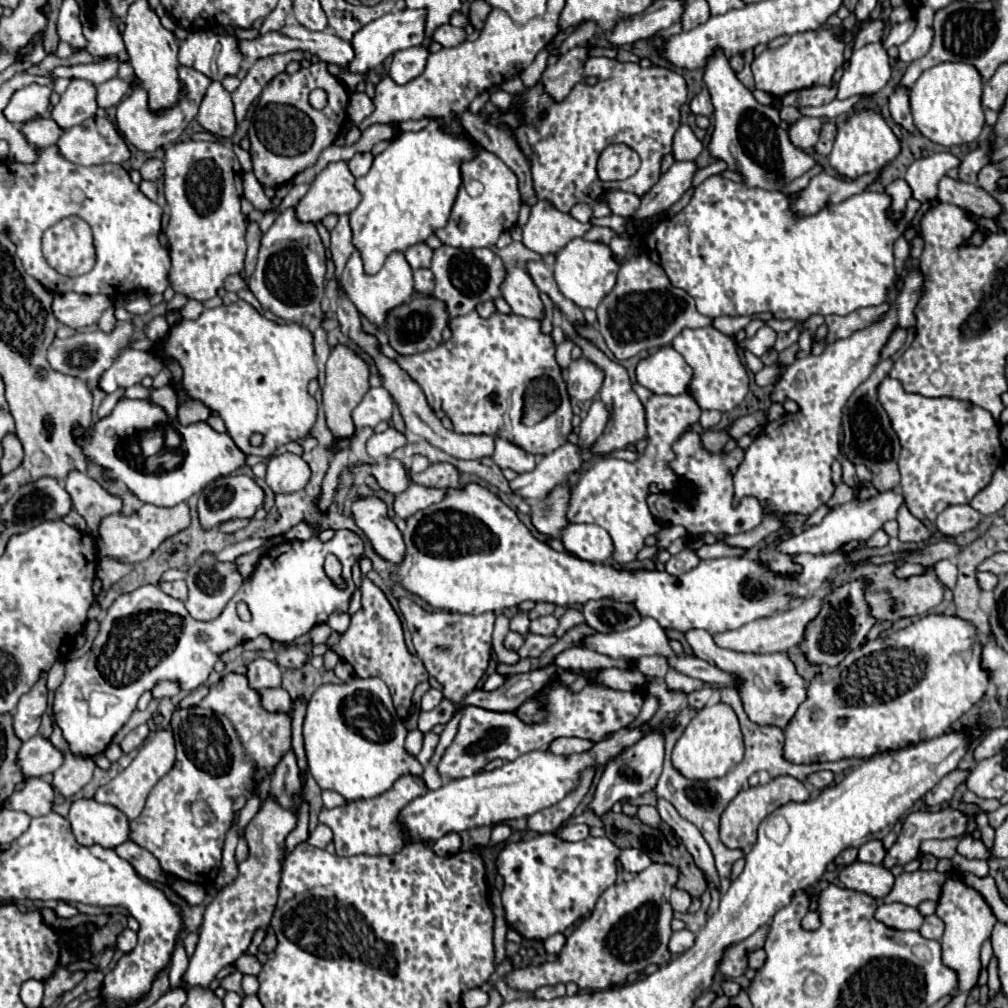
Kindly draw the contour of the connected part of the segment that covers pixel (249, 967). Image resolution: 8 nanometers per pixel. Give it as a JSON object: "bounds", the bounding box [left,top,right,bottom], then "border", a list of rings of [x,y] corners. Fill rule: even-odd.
{"bounds":[236,954,262,976],"border":[[[242,954],[242,956],[236,960],[236,968],[238,968],[242,974],[252,974],[252,976],[256,976],[256,974],[262,970],[262,964],[258,962],[256,956]]]}

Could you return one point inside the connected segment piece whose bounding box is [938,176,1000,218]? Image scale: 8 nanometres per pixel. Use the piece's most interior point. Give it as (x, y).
(969, 196)

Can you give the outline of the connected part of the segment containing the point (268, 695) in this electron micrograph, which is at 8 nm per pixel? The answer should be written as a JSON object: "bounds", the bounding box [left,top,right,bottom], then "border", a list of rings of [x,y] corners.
{"bounds":[260,688,292,712],"border":[[[282,688],[264,690],[264,692],[260,692],[260,698],[262,698],[260,704],[266,712],[288,712],[292,706],[288,692]]]}

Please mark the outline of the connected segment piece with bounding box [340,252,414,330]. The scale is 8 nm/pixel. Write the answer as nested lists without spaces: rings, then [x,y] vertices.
[[[354,252],[350,256],[350,260],[346,262],[346,268],[342,272],[342,286],[346,290],[346,294],[350,296],[350,300],[356,304],[356,308],[360,310],[362,316],[366,316],[372,324],[376,324],[380,330],[386,328],[386,318],[388,318],[388,312],[390,308],[396,308],[396,306],[402,306],[402,304],[408,304],[414,296],[414,282],[412,282],[412,268],[410,264],[406,262],[404,254],[402,252],[392,252],[382,270],[374,276],[368,276],[364,274],[364,268],[362,268],[362,260],[360,260],[360,254]]]

